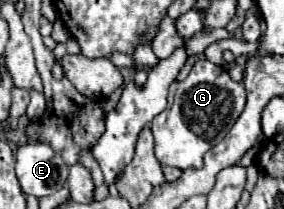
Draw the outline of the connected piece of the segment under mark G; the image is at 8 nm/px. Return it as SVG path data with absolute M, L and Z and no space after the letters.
M199 59L189 75L183 81L175 81L169 89L169 105L161 119L161 113L151 121L151 131L155 137L155 155L161 165L177 167L177 169L201 169L203 155L225 137L225 133L233 127L237 117L245 107L245 89L241 83L235 83L229 73L207 59Z

